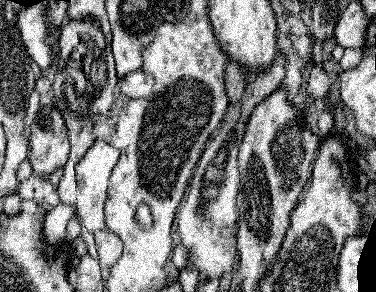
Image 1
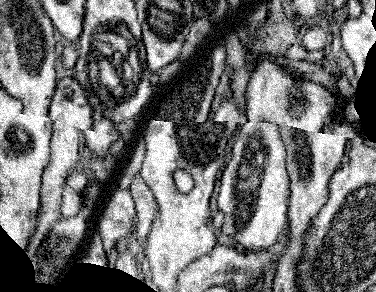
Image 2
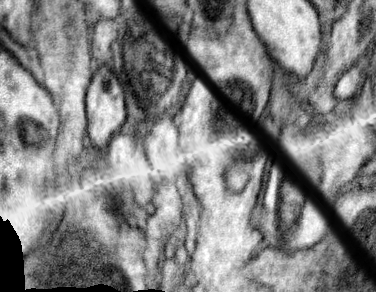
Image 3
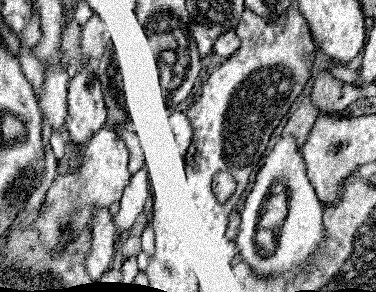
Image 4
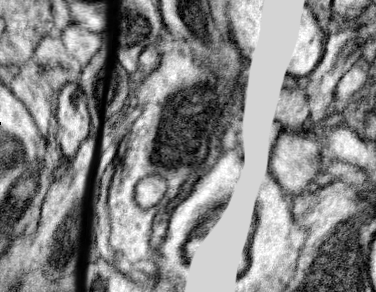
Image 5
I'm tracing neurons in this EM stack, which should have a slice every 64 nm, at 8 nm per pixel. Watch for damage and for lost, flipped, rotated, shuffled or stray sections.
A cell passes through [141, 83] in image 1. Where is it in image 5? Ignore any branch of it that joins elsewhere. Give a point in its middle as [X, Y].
[149, 58]

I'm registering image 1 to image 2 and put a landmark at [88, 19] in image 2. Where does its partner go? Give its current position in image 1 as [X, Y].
[66, 45]

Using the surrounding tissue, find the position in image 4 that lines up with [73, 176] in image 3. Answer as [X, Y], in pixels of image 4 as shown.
[50, 166]

